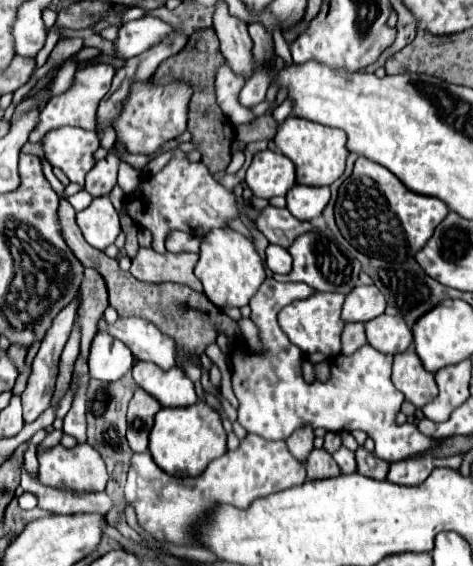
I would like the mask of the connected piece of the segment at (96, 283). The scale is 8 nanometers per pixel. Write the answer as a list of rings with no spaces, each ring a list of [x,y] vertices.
[[[85,268],[85,280],[81,286],[81,306],[77,318],[81,320],[81,356],[89,356],[89,346],[97,334],[97,322],[103,316],[107,300],[107,286],[95,268]]]

